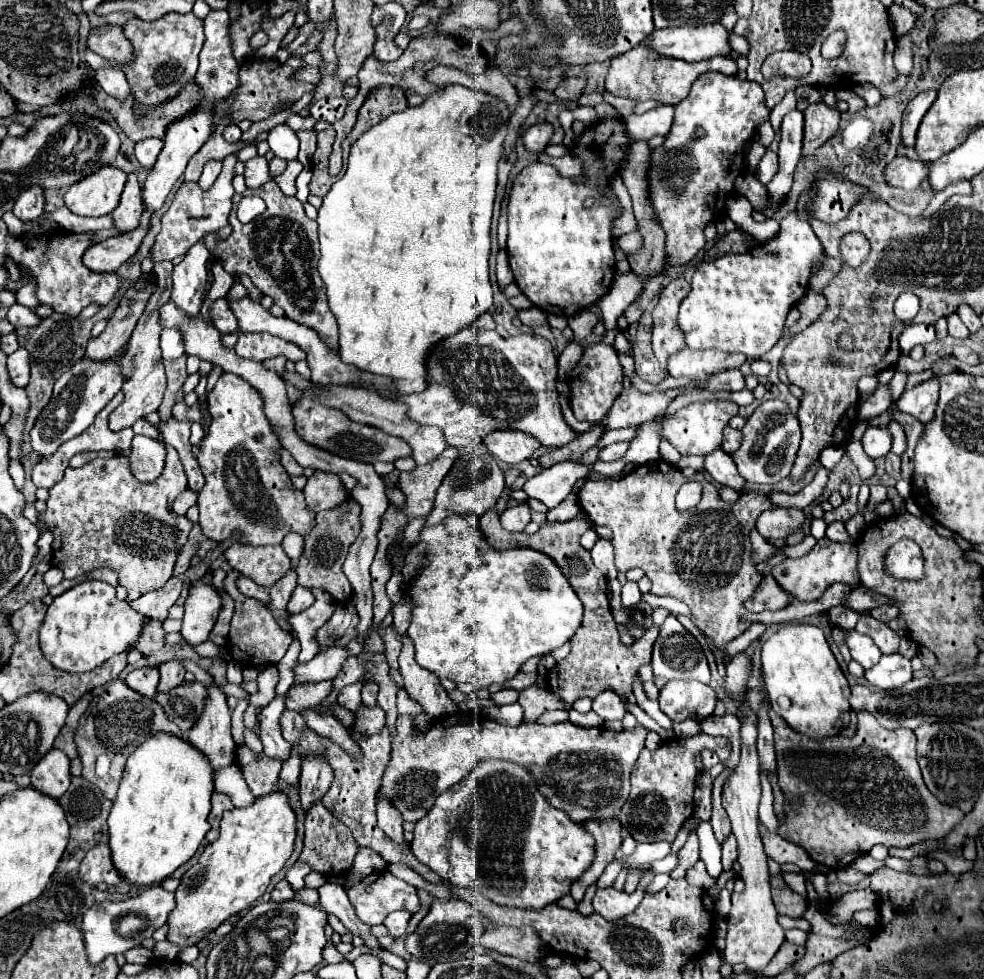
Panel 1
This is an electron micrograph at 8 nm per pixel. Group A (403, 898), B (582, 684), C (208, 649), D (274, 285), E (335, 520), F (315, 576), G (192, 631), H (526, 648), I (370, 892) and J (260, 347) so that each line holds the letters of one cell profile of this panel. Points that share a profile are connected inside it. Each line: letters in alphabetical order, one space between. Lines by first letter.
A I
B
C
D
E F
G
H
J

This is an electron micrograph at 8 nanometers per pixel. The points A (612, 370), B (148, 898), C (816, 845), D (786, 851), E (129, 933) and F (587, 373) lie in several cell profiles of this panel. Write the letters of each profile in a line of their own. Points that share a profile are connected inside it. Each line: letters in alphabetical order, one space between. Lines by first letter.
A F
B E
C
D

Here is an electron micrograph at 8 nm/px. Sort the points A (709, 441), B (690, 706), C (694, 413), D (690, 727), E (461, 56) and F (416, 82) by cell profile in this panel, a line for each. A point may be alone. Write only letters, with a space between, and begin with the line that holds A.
A C
B
D
E F

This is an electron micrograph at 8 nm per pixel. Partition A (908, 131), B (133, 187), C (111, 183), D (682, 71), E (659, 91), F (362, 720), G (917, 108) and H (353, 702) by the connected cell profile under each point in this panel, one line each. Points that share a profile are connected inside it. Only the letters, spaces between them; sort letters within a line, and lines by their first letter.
A G
B
C
D E
F
H

